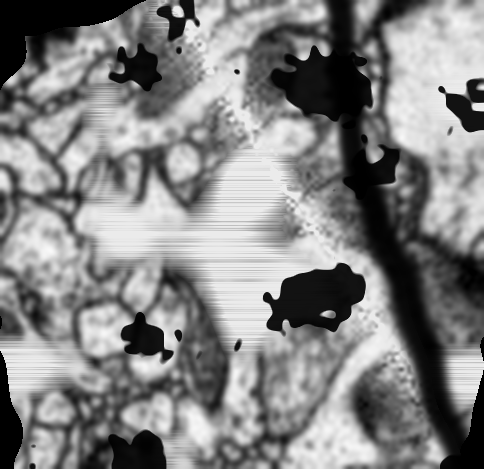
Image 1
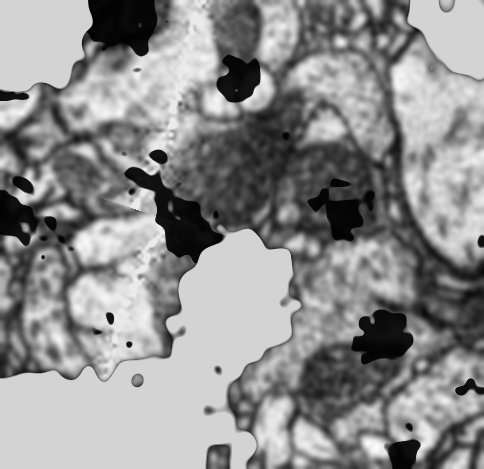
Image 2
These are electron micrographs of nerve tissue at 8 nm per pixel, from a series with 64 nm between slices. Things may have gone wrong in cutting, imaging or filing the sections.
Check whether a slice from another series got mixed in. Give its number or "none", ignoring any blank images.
none

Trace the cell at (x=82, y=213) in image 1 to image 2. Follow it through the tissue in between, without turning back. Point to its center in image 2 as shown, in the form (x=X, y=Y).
(x=64, y=212)

